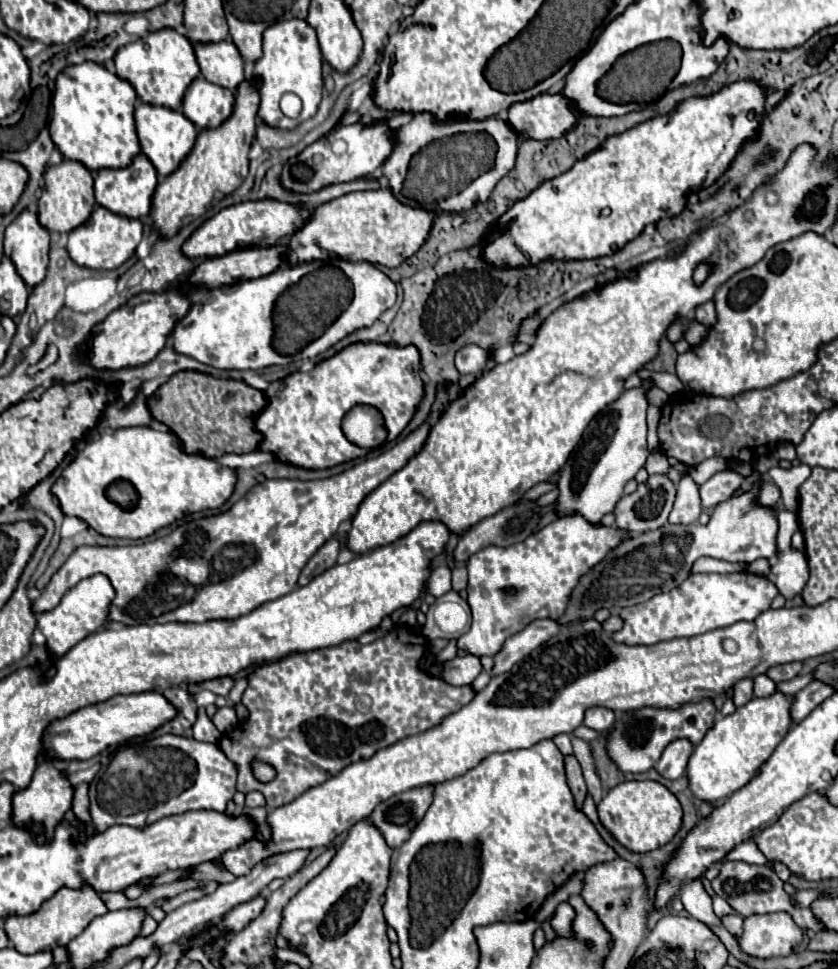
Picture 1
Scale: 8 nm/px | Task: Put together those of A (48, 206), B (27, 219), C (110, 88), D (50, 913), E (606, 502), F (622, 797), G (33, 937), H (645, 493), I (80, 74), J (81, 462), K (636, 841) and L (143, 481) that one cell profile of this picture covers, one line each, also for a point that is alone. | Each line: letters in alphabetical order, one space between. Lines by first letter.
A
B
C I
D G
E
F K
H
J L

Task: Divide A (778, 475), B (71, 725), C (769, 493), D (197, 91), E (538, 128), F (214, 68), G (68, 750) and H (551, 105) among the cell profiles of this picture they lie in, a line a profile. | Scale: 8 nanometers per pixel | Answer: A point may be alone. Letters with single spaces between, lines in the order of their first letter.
A
B G
C
D
E H
F

